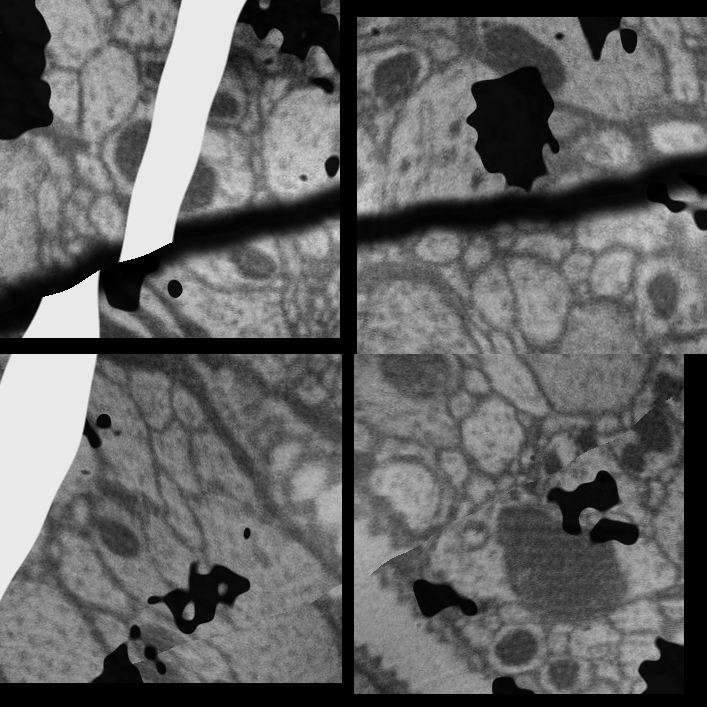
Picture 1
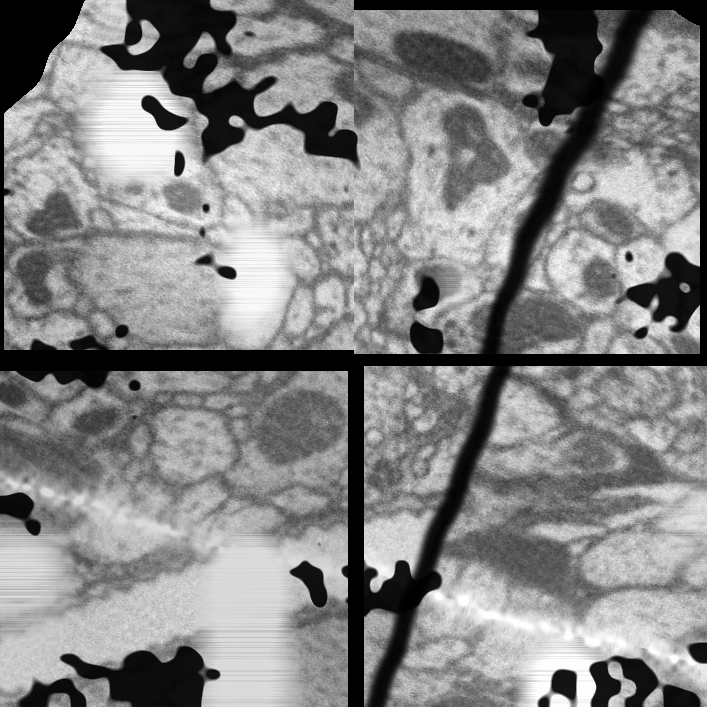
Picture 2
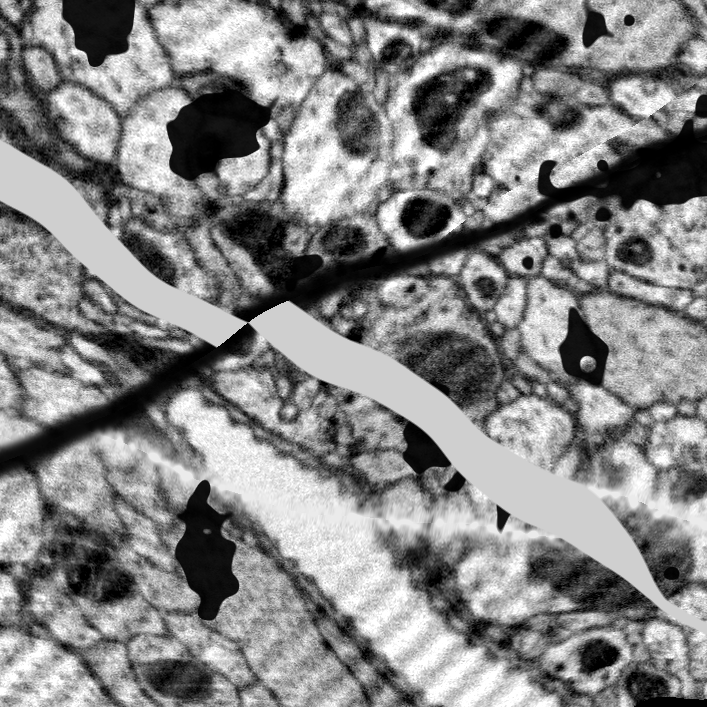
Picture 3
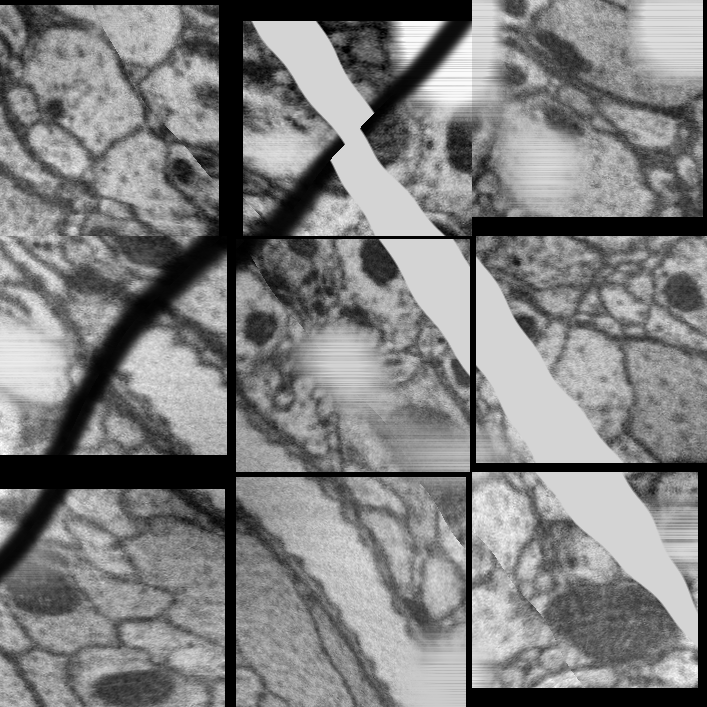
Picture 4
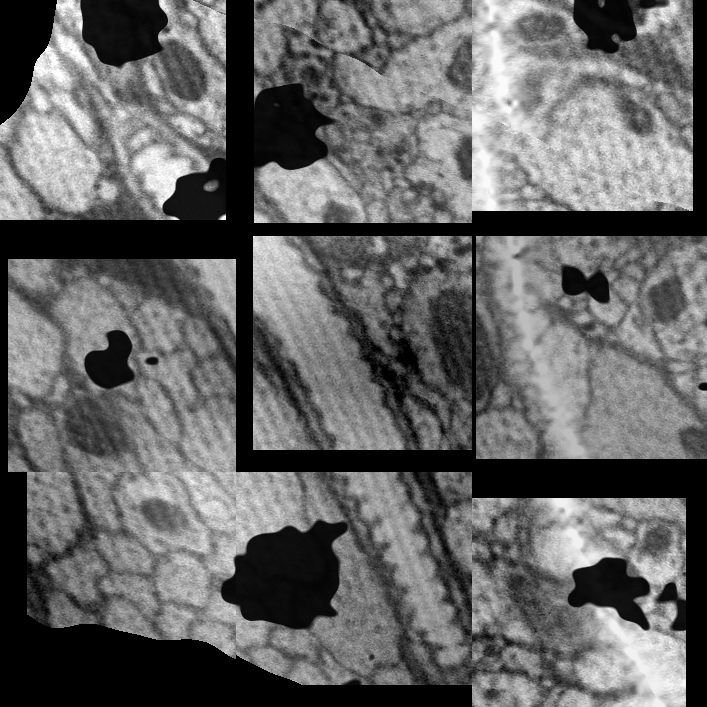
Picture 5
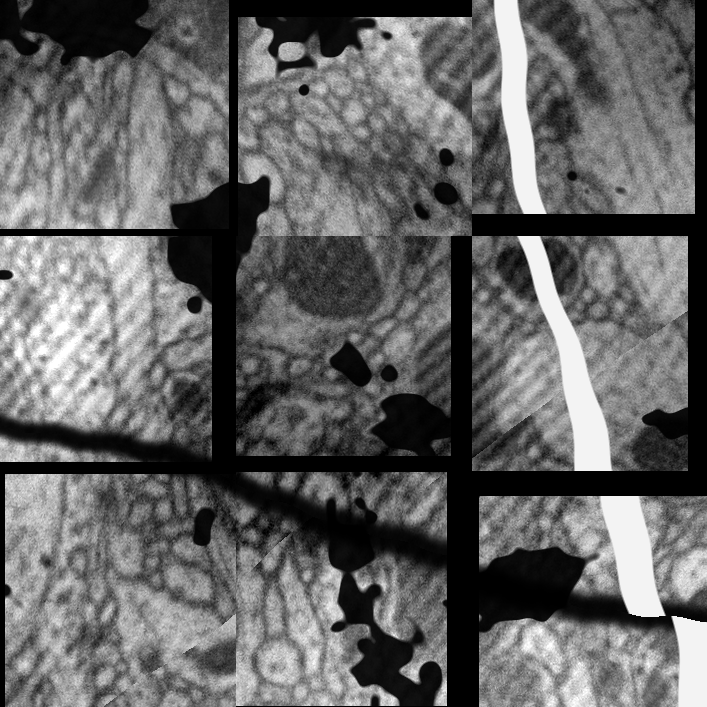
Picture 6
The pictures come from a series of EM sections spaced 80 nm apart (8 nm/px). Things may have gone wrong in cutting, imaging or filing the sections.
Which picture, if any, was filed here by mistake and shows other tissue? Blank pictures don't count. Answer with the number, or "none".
6

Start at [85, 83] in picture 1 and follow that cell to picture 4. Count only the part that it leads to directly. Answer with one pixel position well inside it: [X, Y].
[131, 175]

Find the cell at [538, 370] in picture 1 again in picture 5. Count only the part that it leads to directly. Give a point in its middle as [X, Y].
[634, 421]

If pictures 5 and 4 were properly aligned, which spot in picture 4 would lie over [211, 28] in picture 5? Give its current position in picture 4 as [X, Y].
[143, 208]

